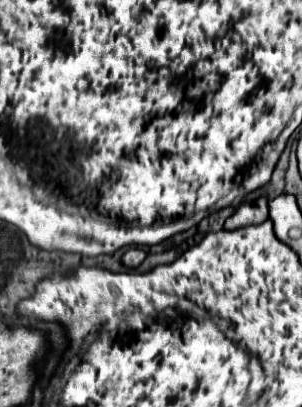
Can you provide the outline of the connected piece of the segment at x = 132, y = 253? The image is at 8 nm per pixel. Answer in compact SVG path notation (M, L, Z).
M134 248L134 250L128 250L128 252L124 254L122 262L124 262L124 266L128 266L128 268L138 268L138 266L144 262L144 258L146 258L146 252Z

